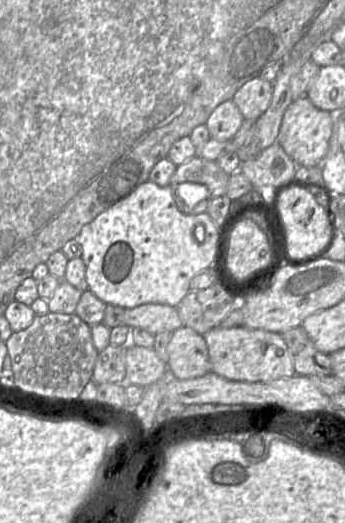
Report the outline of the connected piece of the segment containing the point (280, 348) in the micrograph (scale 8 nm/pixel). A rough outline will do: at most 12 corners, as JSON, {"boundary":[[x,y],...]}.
{"boundary":[[282,334],[203,335],[211,371],[243,382],[296,375]]}

